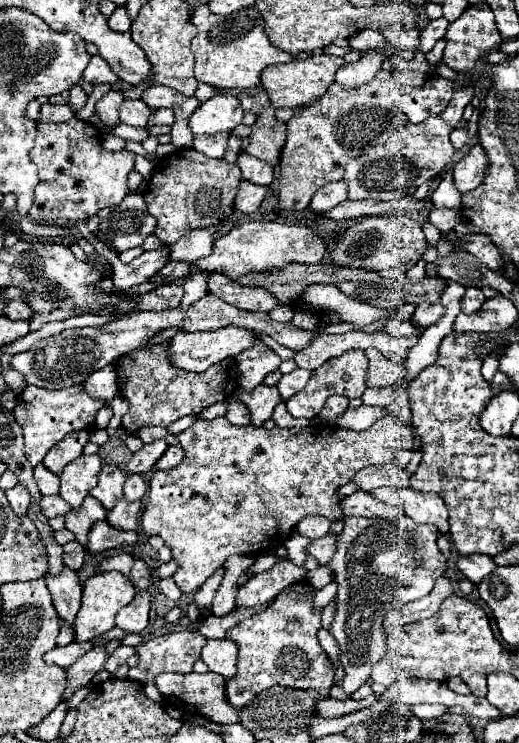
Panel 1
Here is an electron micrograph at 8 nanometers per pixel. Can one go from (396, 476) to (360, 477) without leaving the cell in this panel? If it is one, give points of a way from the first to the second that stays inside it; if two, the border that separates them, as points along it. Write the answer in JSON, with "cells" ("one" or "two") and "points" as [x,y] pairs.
{"cells":"one","points":[[379,481]]}

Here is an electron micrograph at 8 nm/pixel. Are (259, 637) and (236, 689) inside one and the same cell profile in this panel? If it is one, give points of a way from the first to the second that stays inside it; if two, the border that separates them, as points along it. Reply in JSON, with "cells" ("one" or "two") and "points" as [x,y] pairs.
{"cells":"one","points":[[244,670]]}

